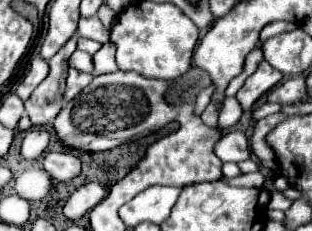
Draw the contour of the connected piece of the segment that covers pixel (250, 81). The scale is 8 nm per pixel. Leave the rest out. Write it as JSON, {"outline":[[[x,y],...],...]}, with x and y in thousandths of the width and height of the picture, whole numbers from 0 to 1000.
{"outline":[[[840,260],[840,268],[827,277],[821,312],[788,338],[788,355],[782,355],[782,372],[763,390],[756,424],[769,433],[769,450],[776,450],[782,476],[801,476],[801,468],[814,459],[814,442],[821,442],[840,407],[853,407],[865,381],[878,381],[897,346],[904,346],[904,320],[897,320],[891,303],[878,303],[859,268]]]}

